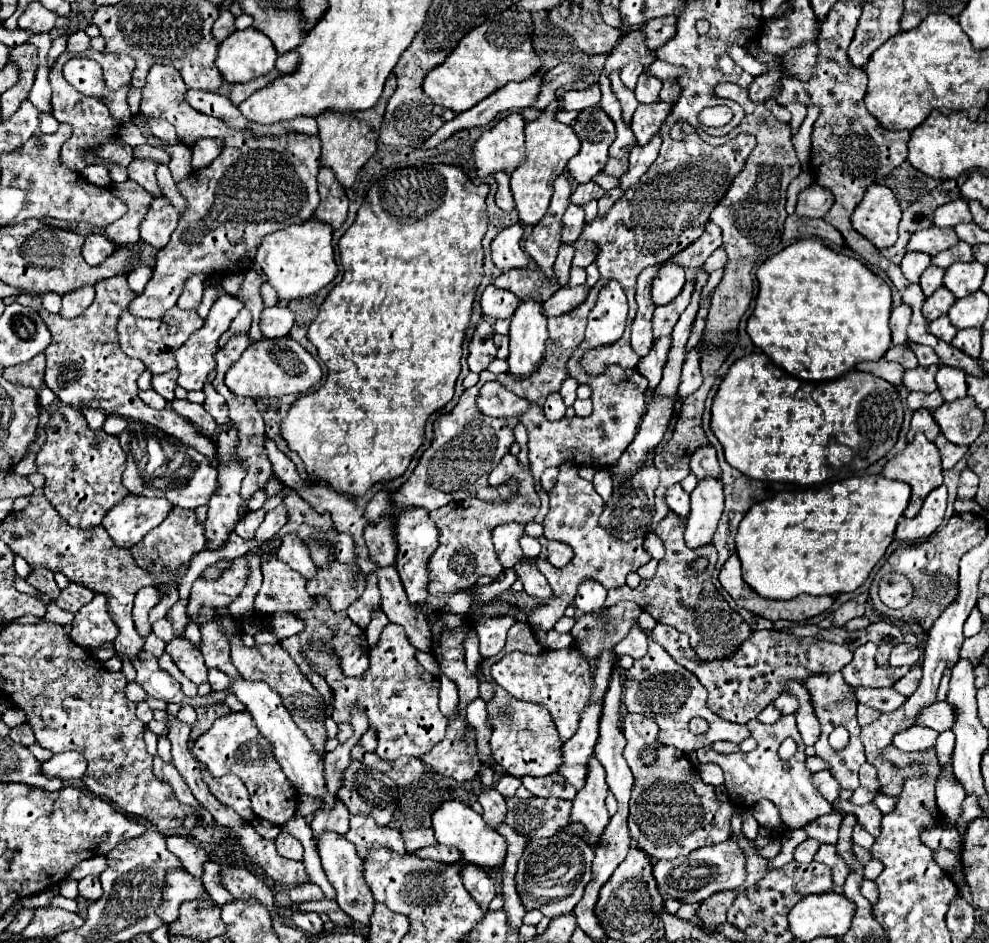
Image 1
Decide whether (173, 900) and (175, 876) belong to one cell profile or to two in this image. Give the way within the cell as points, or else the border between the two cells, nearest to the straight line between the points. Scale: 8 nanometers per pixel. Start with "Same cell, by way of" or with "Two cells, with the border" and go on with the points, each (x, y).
Same cell, by way of (176, 891)

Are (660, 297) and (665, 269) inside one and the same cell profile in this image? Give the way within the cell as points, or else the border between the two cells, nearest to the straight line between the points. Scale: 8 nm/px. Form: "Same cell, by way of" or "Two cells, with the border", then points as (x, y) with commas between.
Same cell, by way of (665, 284)

